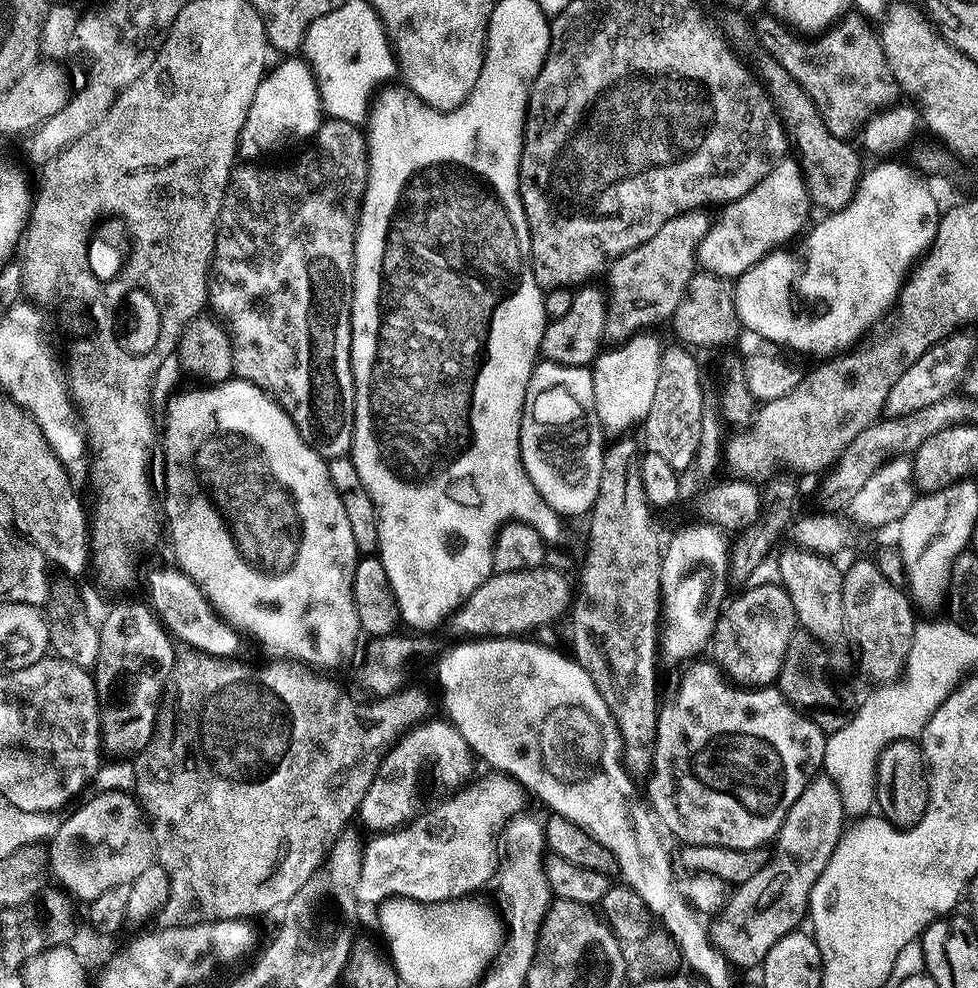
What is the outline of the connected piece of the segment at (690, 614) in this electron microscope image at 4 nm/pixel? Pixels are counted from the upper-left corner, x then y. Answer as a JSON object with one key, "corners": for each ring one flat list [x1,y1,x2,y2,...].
{"corners":[[711,522,688,524,672,537,667,537,660,566,662,597,662,635,658,648,672,664,683,665,697,659,700,651,709,647,712,631,729,595,730,540,725,529]]}

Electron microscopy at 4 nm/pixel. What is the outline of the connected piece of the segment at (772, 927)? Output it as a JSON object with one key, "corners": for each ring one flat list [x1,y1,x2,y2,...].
{"corners":[[826,774,809,780,775,836,776,853,769,855,758,874,735,885,728,901,715,913,716,921,710,924,712,944,733,969,755,969,763,964,770,946,799,925,796,923,807,909,810,890,822,870,826,870,826,862,830,862,837,842,846,831,844,820,842,794,838,794,836,783]]}

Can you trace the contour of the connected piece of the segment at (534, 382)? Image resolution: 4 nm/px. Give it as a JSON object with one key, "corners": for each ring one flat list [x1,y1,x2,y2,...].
{"corners":[[553,360,537,363,528,380,524,399,524,417,520,420,520,453,526,474,538,490,538,494,560,513,561,517,591,513,598,498,598,486,602,482,606,433,600,424,594,404,594,382,587,367,575,368,555,364]]}

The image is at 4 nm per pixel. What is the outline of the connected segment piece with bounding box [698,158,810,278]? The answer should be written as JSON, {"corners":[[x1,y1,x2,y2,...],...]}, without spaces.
{"corners":[[799,159,780,160,778,166,774,166,774,170,770,170,770,174,766,174,766,178,754,186,754,190,733,200,731,204,723,205,721,212,724,213,711,221,706,238,702,238,700,243,699,267,725,278,741,276,769,252,787,245,784,243,791,236,799,237,805,231,809,223,808,208,808,184,804,181,804,169]]}

